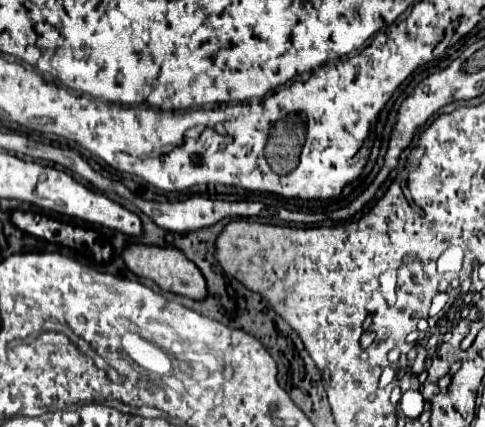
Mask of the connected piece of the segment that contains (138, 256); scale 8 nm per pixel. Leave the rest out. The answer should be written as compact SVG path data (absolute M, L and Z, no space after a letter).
M129 245L123 253L125 265L141 279L151 279L155 281L163 291L171 291L195 301L203 301L209 297L207 291L207 281L203 279L199 267L195 267L195 263L191 263L179 249L171 249L171 247L149 247L149 245Z

